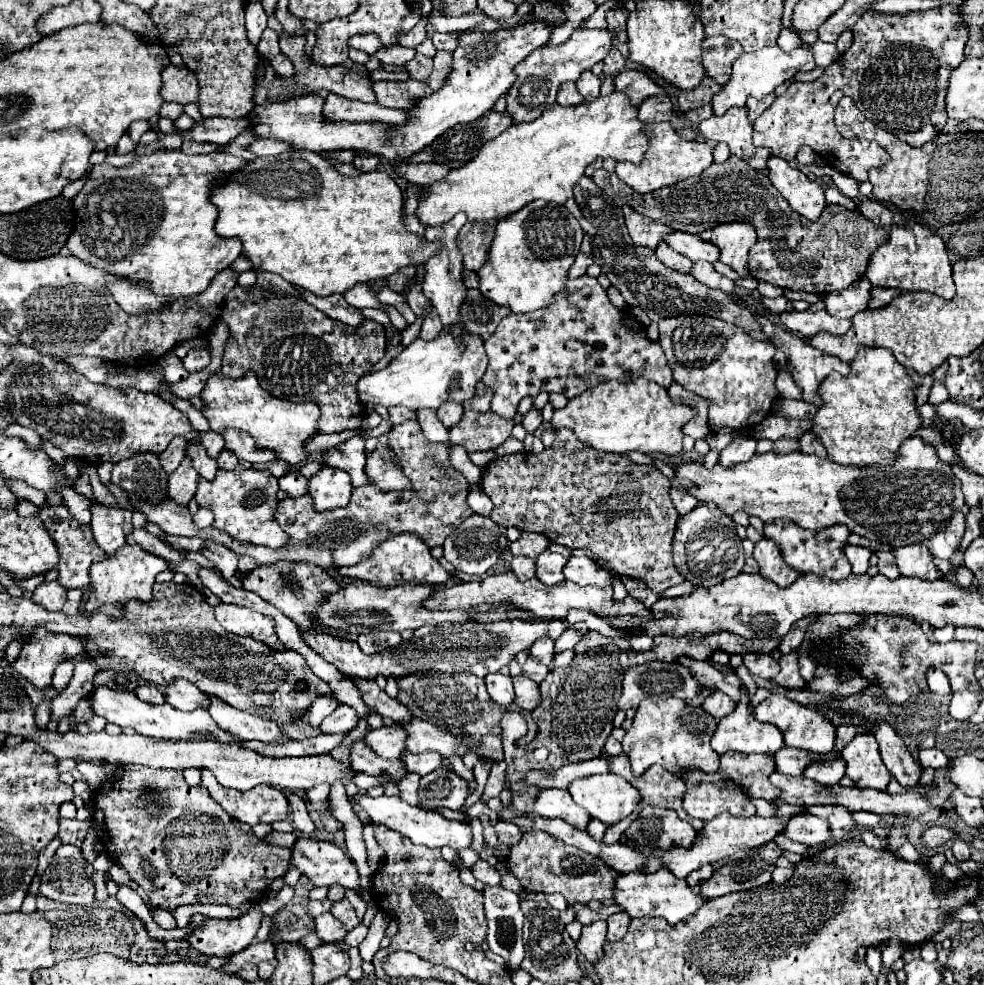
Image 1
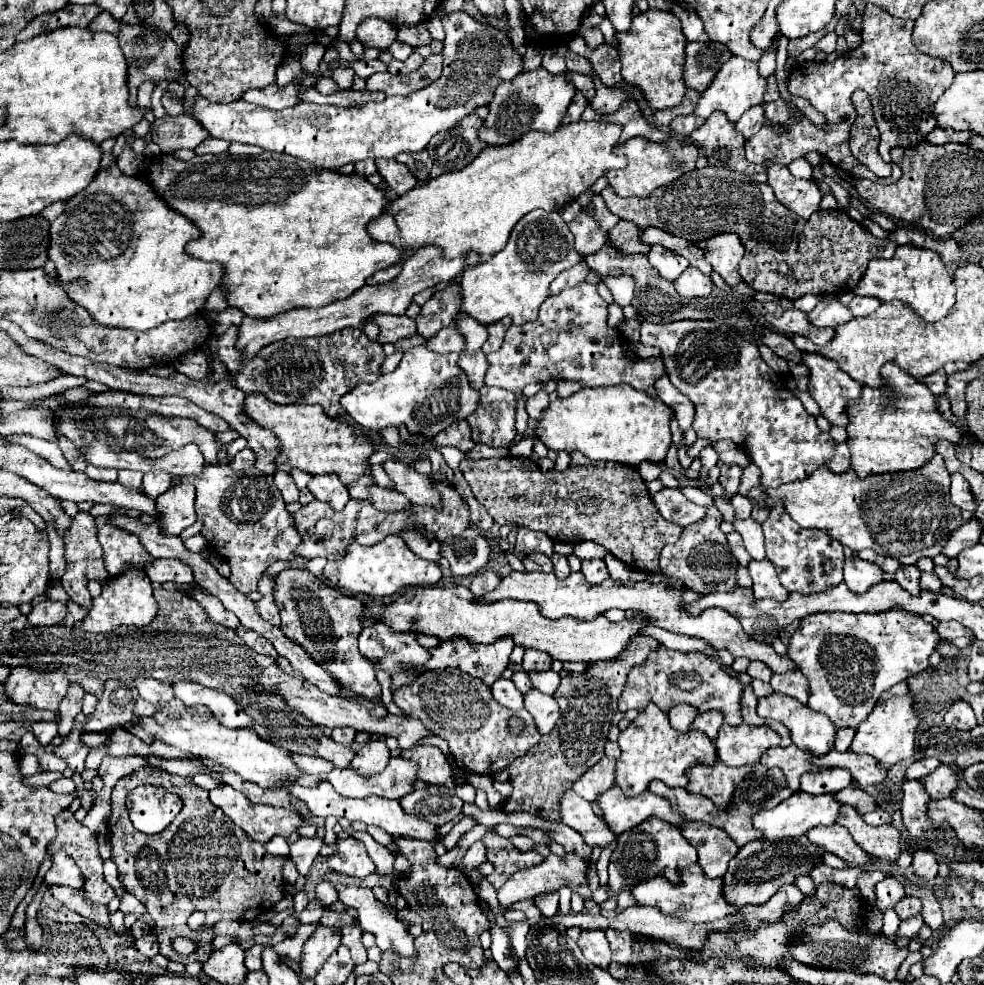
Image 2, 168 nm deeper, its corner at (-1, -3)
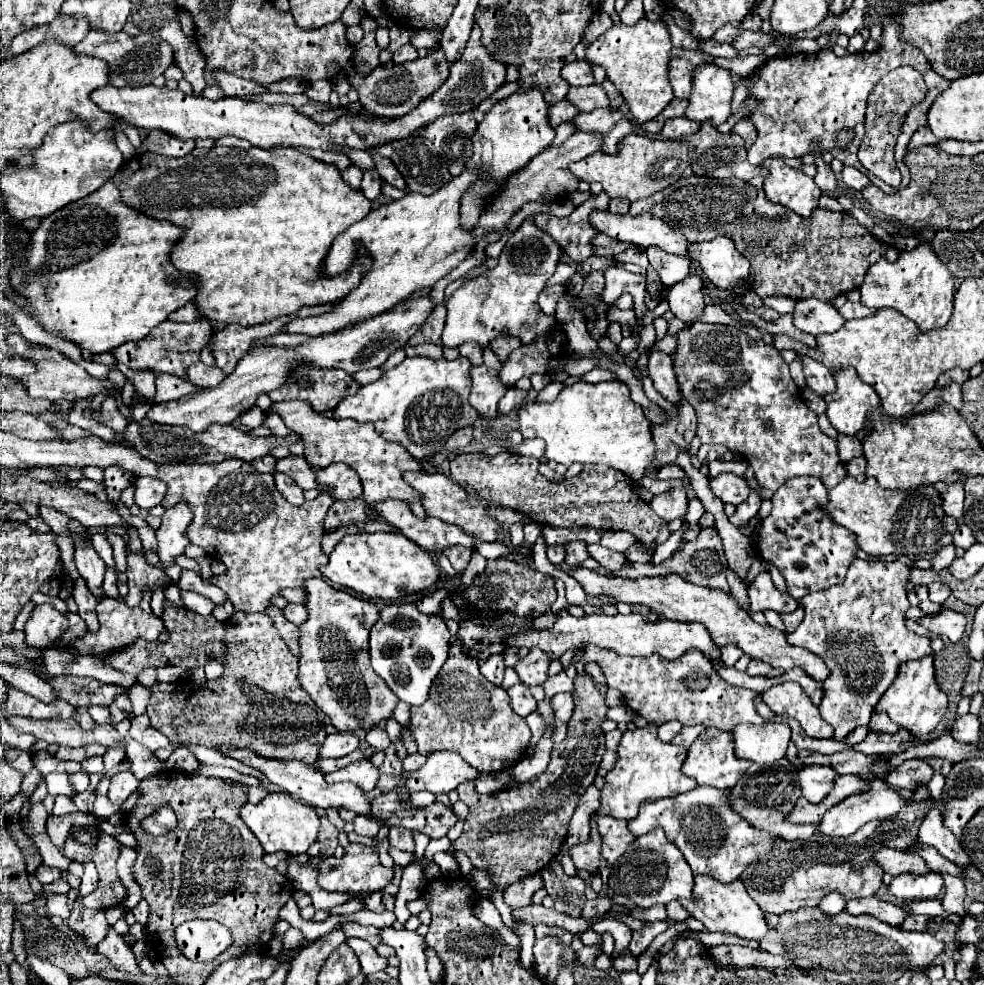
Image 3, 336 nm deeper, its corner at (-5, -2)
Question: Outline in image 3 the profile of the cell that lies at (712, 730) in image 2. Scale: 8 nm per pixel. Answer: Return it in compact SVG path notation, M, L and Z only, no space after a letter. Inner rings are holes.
M683 727L681 731L679 731L679 735L677 737L673 737L671 739L671 743L673 745L683 745L683 747L689 747L693 741L695 741L695 737L699 737L699 733L703 731L705 727Z

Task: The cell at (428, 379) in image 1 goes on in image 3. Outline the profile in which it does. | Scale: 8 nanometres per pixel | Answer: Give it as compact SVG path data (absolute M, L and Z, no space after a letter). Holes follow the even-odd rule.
M407 357L397 367L385 371L375 383L369 383L359 389L359 393L345 397L335 409L335 419L355 419L359 423L371 421L375 423L375 429L379 435L383 435L387 441L401 443L415 459L431 459L433 455L441 453L447 439L463 429L475 423L479 417L477 411L469 405L469 393L471 393L471 377L469 377L471 361L459 357L455 361L447 359L429 359L429 357Z

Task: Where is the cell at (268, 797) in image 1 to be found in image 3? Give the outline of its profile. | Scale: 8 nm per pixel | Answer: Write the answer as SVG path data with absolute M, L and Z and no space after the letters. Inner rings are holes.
M279 791L269 793L259 805L247 803L239 811L239 815L245 821L245 825L251 829L251 833L259 839L265 853L275 853L275 851L283 851L287 855L305 853L309 849L309 845L315 843L317 833L319 833L319 817L317 817L315 809L309 805L303 805L301 801L295 801L291 795L279 793Z

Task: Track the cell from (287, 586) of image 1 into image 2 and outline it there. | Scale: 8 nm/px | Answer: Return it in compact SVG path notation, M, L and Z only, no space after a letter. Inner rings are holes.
M289 568L275 576L275 604L281 610L281 630L287 638L301 644L319 664L323 664L345 688L365 696L381 696L373 662L367 662L357 650L357 638L363 628L363 604L355 596L347 596L327 586L319 576L307 570Z

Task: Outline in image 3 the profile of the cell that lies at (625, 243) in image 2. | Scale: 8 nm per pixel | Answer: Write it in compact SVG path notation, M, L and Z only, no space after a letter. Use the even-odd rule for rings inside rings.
M597 235L595 241L591 241L591 249L593 249L593 255L609 255L613 257L615 253L621 253L625 251L629 245L627 243L621 243L621 241L615 241L607 235Z

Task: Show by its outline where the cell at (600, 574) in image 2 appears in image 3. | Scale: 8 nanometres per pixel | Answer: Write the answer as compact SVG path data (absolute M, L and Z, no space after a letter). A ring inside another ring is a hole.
M589 545L589 553L593 559L597 559L601 563L601 567L607 571L607 573L615 573L623 567L623 563L627 561L625 553L617 553L617 551L611 551L603 545Z

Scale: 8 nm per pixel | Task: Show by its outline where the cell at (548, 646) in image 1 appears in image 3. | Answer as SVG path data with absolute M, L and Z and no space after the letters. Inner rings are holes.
M531 649L519 663L513 667L521 679L523 685L533 687L533 685L543 685L547 681L547 667L549 667L549 657L547 653L541 653L541 649Z

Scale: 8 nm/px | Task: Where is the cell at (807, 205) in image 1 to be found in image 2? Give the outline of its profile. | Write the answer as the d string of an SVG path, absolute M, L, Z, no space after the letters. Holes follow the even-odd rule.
M767 162L767 176L767 184L773 188L777 200L789 210L797 212L805 220L819 210L823 194L819 192L815 180L795 178L787 166L775 162Z

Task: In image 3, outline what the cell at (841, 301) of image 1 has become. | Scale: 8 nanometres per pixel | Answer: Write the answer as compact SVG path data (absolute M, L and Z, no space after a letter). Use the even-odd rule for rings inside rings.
M813 297L799 301L793 311L793 325L811 335L835 333L837 329L843 327L843 323L845 319L833 305Z

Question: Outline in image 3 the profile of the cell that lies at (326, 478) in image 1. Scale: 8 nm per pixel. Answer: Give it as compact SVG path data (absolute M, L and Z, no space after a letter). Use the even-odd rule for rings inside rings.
M333 463L325 469L317 471L317 481L321 485L333 487L333 497L339 501L349 501L363 495L363 485L359 481L359 475L343 463Z

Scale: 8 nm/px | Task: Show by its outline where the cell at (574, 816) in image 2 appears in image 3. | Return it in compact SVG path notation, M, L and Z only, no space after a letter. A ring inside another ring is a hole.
M595 817L595 823L599 827L599 833L603 837L603 859L613 865L623 851L627 851L627 845L635 841L635 835L627 829L627 821L613 819L613 817Z

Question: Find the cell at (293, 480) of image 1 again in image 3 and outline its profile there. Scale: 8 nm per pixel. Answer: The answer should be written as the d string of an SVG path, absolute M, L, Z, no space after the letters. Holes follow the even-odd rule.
M277 471L273 473L273 477L275 477L275 487L291 505L303 505L303 489L299 489L299 485L291 481L291 477L287 477L285 473L277 473Z

